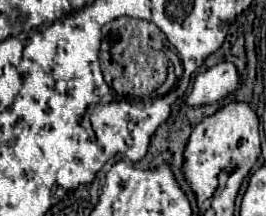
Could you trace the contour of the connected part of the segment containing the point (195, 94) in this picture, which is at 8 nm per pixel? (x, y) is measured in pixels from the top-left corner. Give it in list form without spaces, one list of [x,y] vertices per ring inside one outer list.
[[[218,63],[212,69],[198,73],[192,93],[188,95],[188,105],[212,105],[226,99],[240,87],[240,73],[234,63]]]

